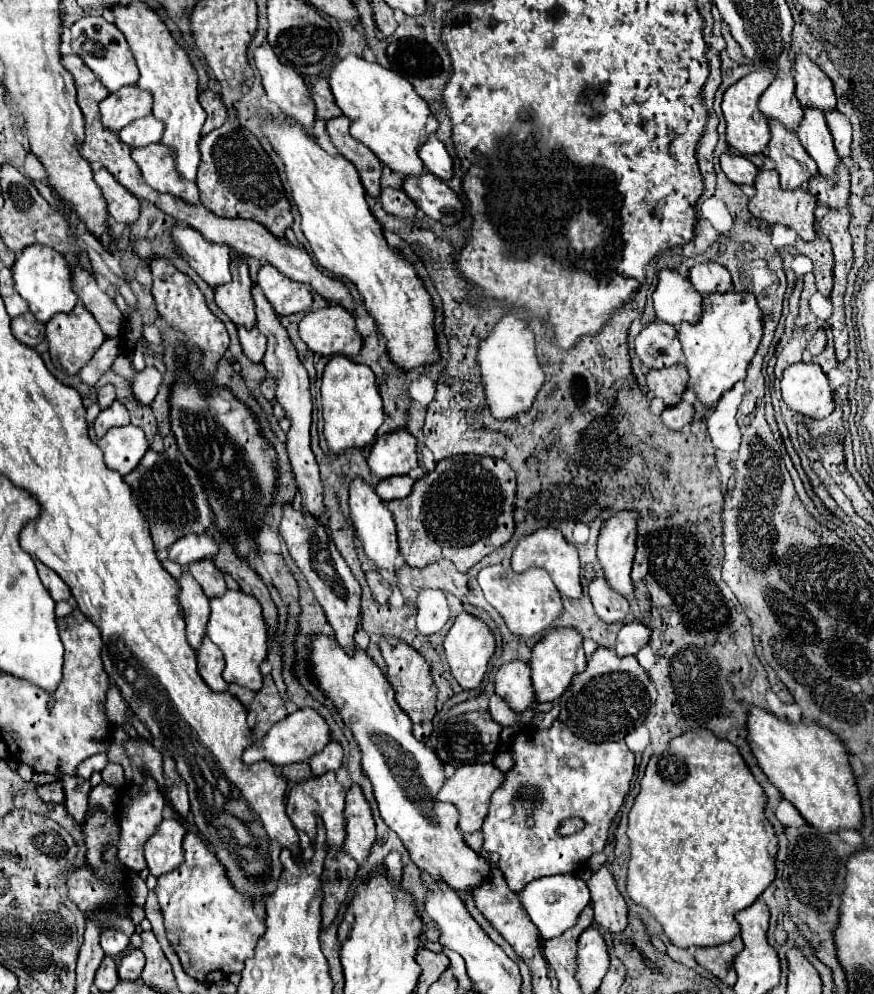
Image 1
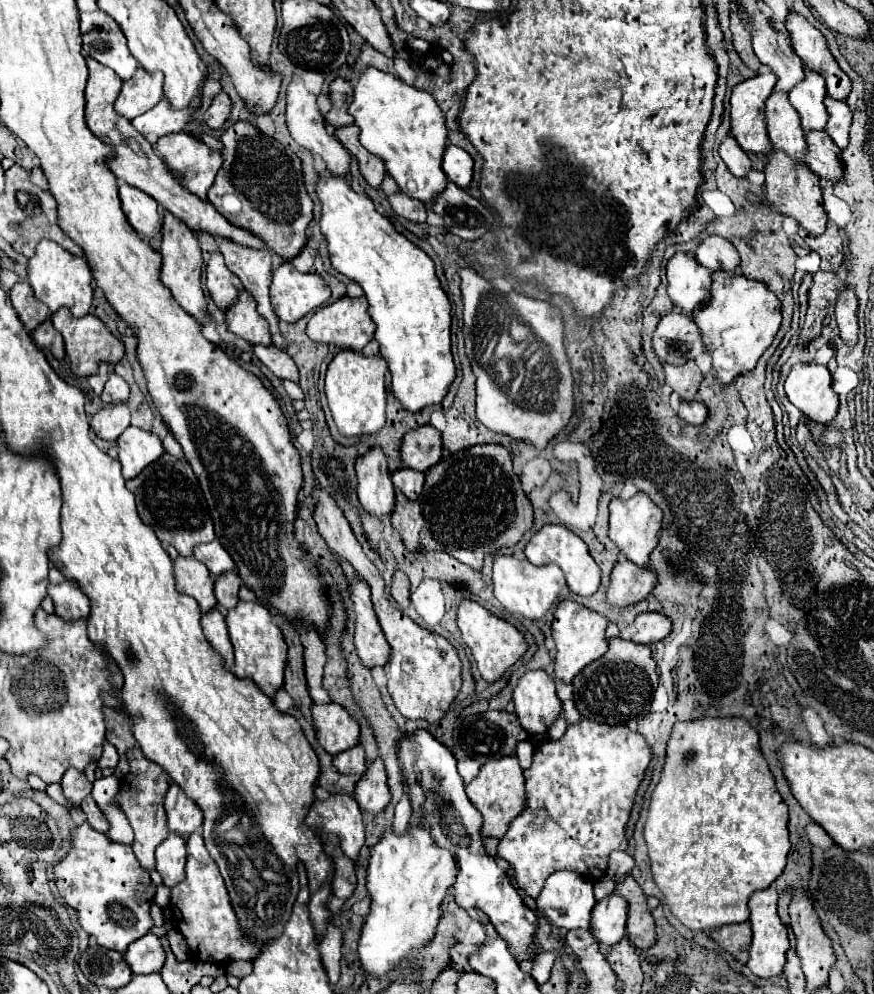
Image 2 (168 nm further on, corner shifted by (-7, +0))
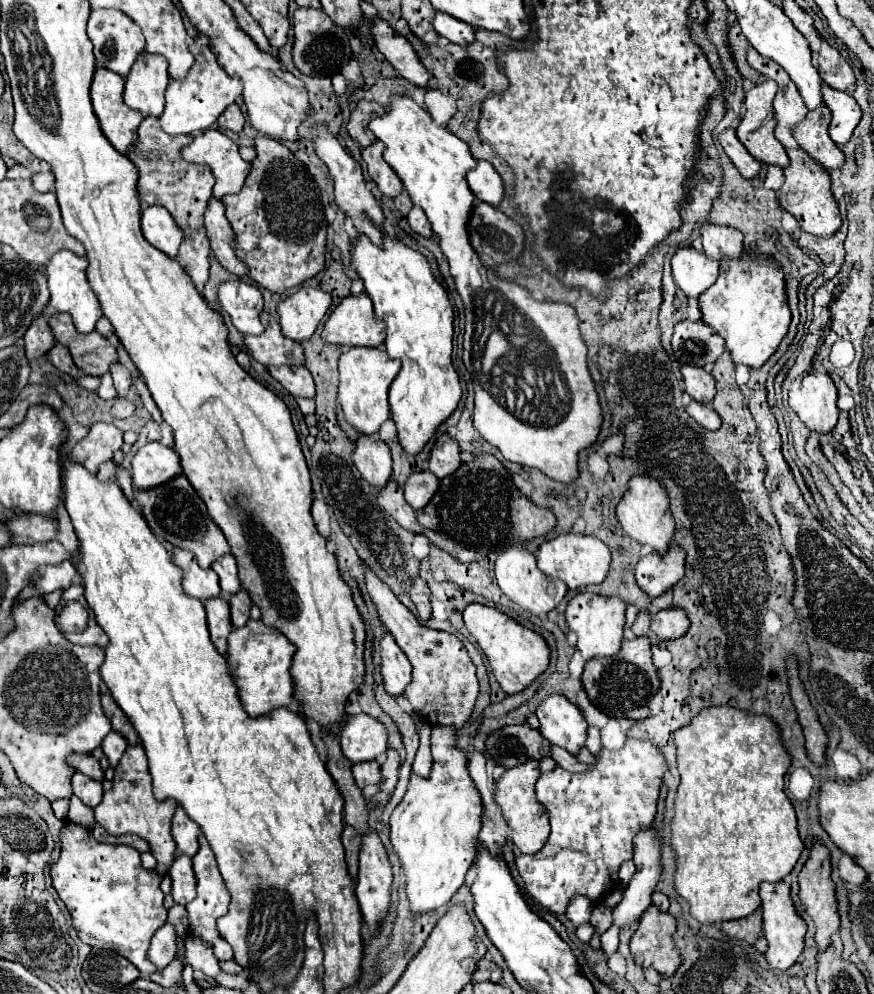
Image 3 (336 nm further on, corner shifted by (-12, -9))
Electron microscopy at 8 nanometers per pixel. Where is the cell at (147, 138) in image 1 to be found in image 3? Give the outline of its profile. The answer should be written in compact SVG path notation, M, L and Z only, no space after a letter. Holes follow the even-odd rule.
M202 34L190 42L190 52L194 54L194 66L190 74L182 82L170 80L170 86L166 90L166 108L160 116L160 128L170 136L198 134L208 130L226 110L226 106L230 106L236 100L236 96L242 94L240 80L234 80L224 72L224 68L216 62L216 56L212 54L208 40Z

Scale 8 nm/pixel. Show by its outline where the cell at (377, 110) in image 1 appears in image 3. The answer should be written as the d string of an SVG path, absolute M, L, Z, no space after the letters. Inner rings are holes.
M392 94L390 104L386 106L386 112L370 120L368 130L380 142L384 142L386 146L382 154L384 160L398 174L412 202L426 212L434 232L440 238L442 252L446 254L450 262L450 272L454 276L456 290L462 296L464 314L466 314L462 360L464 360L466 370L470 372L474 392L476 392L474 428L490 444L494 444L504 454L506 460L522 464L522 466L538 468L554 480L572 482L578 476L578 452L594 444L600 424L602 424L602 410L598 404L594 382L586 366L586 346L578 332L578 316L574 308L568 304L560 304L560 302L536 302L526 288L498 278L492 268L486 268L480 262L466 234L466 220L474 204L474 196L466 184L466 172L476 166L476 160L472 158L466 142L456 138L448 128L442 128L440 124L436 124L422 106L418 106L412 98L404 94ZM494 330L500 330L504 334L510 350L506 356L500 356L494 360L494 364L486 366L484 364L486 342ZM512 380L518 386L510 386L508 382Z

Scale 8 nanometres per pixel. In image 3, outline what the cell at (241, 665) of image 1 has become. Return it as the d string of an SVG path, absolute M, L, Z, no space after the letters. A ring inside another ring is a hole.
M248 620L242 628L234 628L228 636L228 664L230 674L238 686L242 706L250 716L262 716L274 708L290 706L294 700L294 682L290 674L294 646L274 626L262 624L262 620Z

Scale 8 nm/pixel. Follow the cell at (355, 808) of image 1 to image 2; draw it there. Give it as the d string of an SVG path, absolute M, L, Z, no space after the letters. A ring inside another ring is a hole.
M377 757L365 771L365 775L359 779L355 789L355 799L363 811L369 811L373 817L381 813L389 799L389 785L387 785L387 771L383 761Z

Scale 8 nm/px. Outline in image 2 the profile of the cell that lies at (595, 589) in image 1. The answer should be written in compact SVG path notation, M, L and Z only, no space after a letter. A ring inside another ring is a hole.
M619 559L613 569L607 599L611 605L627 607L643 601L657 585L657 575L649 567L639 567L629 559Z

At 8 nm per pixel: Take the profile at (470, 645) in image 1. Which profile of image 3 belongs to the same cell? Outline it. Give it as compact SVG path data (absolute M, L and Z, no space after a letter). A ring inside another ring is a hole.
M470 604L464 610L464 624L468 632L474 636L474 640L478 642L478 646L484 650L488 664L492 668L492 674L506 694L520 692L548 668L550 650L542 640L542 636L520 626L518 622L498 612L496 608L490 608L484 604Z

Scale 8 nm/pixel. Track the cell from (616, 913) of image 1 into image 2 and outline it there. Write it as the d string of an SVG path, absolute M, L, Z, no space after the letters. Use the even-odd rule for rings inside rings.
M627 875L619 885L619 891L625 899L629 899L629 919L627 919L627 933L629 941L637 949L647 949L655 945L655 919L647 907L647 895L643 893L641 885Z

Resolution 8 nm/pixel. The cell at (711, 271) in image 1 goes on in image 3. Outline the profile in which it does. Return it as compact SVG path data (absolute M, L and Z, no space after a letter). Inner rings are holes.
M704 224L700 228L702 232L702 244L706 256L712 256L712 260L722 260L724 256L740 258L744 254L742 246L742 234L728 226L714 226Z

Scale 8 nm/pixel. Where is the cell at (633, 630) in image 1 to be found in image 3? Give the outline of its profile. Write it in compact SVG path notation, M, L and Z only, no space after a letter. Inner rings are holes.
M668 608L668 610L660 610L656 616L652 616L650 632L656 634L656 638L660 642L668 642L668 640L676 640L676 638L684 636L688 626L690 624L688 624L684 610Z

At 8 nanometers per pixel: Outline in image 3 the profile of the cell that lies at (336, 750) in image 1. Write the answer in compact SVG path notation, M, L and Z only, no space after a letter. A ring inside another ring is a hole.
M378 760L358 762L352 766L352 774L354 774L354 780L360 788L370 786L370 784L378 784L380 782L380 764L378 764Z

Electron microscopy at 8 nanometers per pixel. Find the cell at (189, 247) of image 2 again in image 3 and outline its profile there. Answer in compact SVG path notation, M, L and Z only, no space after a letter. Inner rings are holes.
M144 118L138 128L138 142L128 158L136 164L140 178L138 178L138 194L146 204L160 204L164 206L174 222L184 232L184 242L178 252L178 260L184 264L186 274L192 278L198 290L204 290L210 274L210 240L204 228L204 212L208 208L208 200L212 198L214 176L206 166L188 164L180 156L180 148L186 146L192 136L166 136L160 130L158 118Z

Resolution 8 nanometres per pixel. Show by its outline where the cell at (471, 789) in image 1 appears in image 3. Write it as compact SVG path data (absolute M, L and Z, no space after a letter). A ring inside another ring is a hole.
M526 760L520 766L508 768L502 774L502 778L496 782L496 790L494 790L494 802L500 808L508 826L512 828L512 842L522 854L534 854L536 850L540 850L550 834L548 812L536 800L536 794L534 794L534 784L536 784L538 776L540 776L538 760Z

